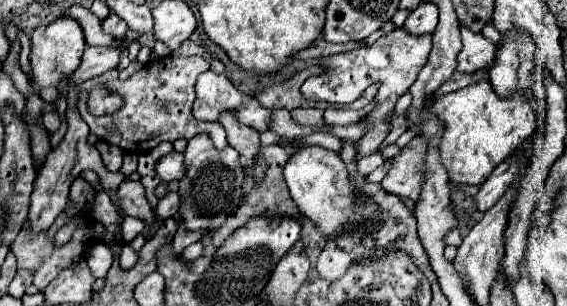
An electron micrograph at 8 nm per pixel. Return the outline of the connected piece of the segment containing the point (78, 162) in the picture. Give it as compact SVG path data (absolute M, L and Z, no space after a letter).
M68 87L68 131L62 139L62 143L52 149L52 153L48 153L48 159L44 161L44 167L38 173L38 179L34 181L34 193L32 193L32 205L30 205L30 215L28 221L32 223L32 231L46 231L54 219L64 211L64 207L68 205L68 193L70 193L70 185L72 181L84 170L96 171L99 176L100 183L103 189L109 194L110 199L116 207L118 213L124 215L118 205L116 199L116 191L120 183L127 178L123 173L112 173L104 167L102 157L98 153L98 149L94 145L90 145L86 141L90 129L84 123L84 119L80 117L78 109L76 109L76 99L78 99L78 91L76 87Z

